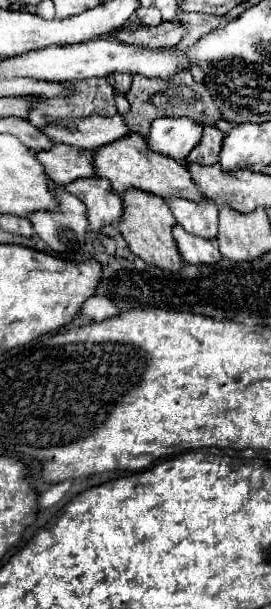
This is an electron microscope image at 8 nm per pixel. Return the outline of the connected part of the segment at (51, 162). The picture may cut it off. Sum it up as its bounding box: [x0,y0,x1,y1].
[39,144,95,186]

